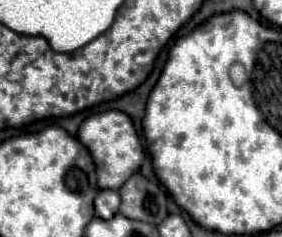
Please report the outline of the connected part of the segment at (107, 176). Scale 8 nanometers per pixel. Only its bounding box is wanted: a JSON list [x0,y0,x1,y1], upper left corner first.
[77,111,143,189]

